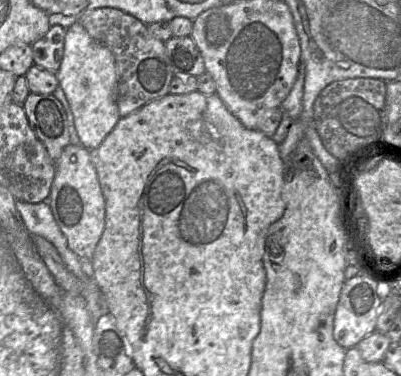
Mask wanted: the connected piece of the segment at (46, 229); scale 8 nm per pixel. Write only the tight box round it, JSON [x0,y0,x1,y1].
[16,200,91,283]

